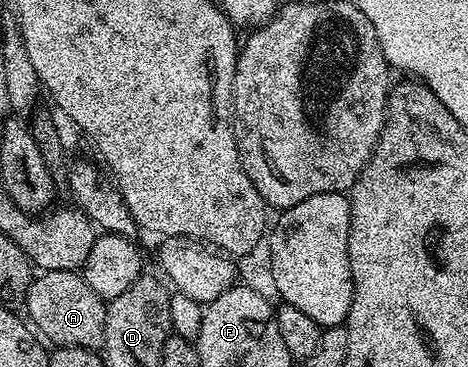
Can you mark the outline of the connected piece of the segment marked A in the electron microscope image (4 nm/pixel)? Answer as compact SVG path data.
M41 272L30 284L29 293L26 294L23 301L23 308L29 311L28 323L50 345L63 348L92 348L94 350L100 349L104 342L106 305L106 301L101 300L99 294L95 294L95 290L91 290L91 286L87 286L84 275L77 272Z

